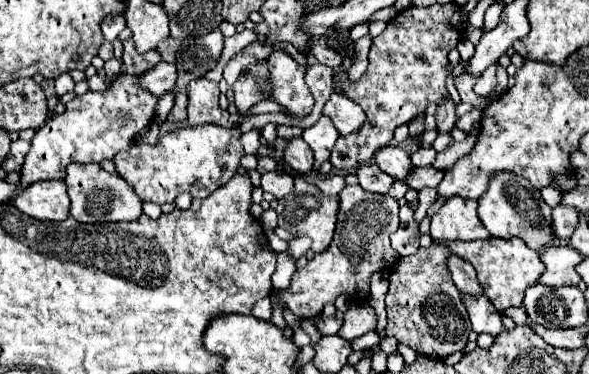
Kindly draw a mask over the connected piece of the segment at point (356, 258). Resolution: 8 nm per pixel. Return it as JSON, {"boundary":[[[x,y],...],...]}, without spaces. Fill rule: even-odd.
{"boundary":[[[344,187],[340,191],[340,209],[338,209],[338,227],[330,247],[322,253],[316,253],[304,269],[298,269],[292,275],[292,283],[286,291],[280,291],[280,299],[304,319],[312,319],[322,313],[326,303],[334,303],[336,297],[350,293],[370,295],[370,277],[374,273],[390,273],[400,255],[390,245],[390,235],[398,229],[398,199],[390,195],[370,193],[356,187]]]}

